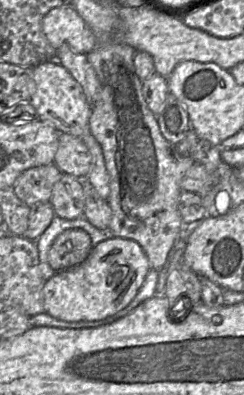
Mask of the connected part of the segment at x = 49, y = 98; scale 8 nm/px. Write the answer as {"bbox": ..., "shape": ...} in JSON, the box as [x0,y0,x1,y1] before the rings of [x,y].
{"bbox":[29,61,110,201],"shape":[[[45,61],[33,67],[33,79],[35,92],[29,102],[35,108],[38,119],[53,126],[59,134],[71,134],[83,141],[92,157],[91,169],[86,179],[98,195],[107,201],[110,193],[109,175],[102,148],[90,131],[92,106],[88,103],[82,86],[66,68],[51,61]]]}

